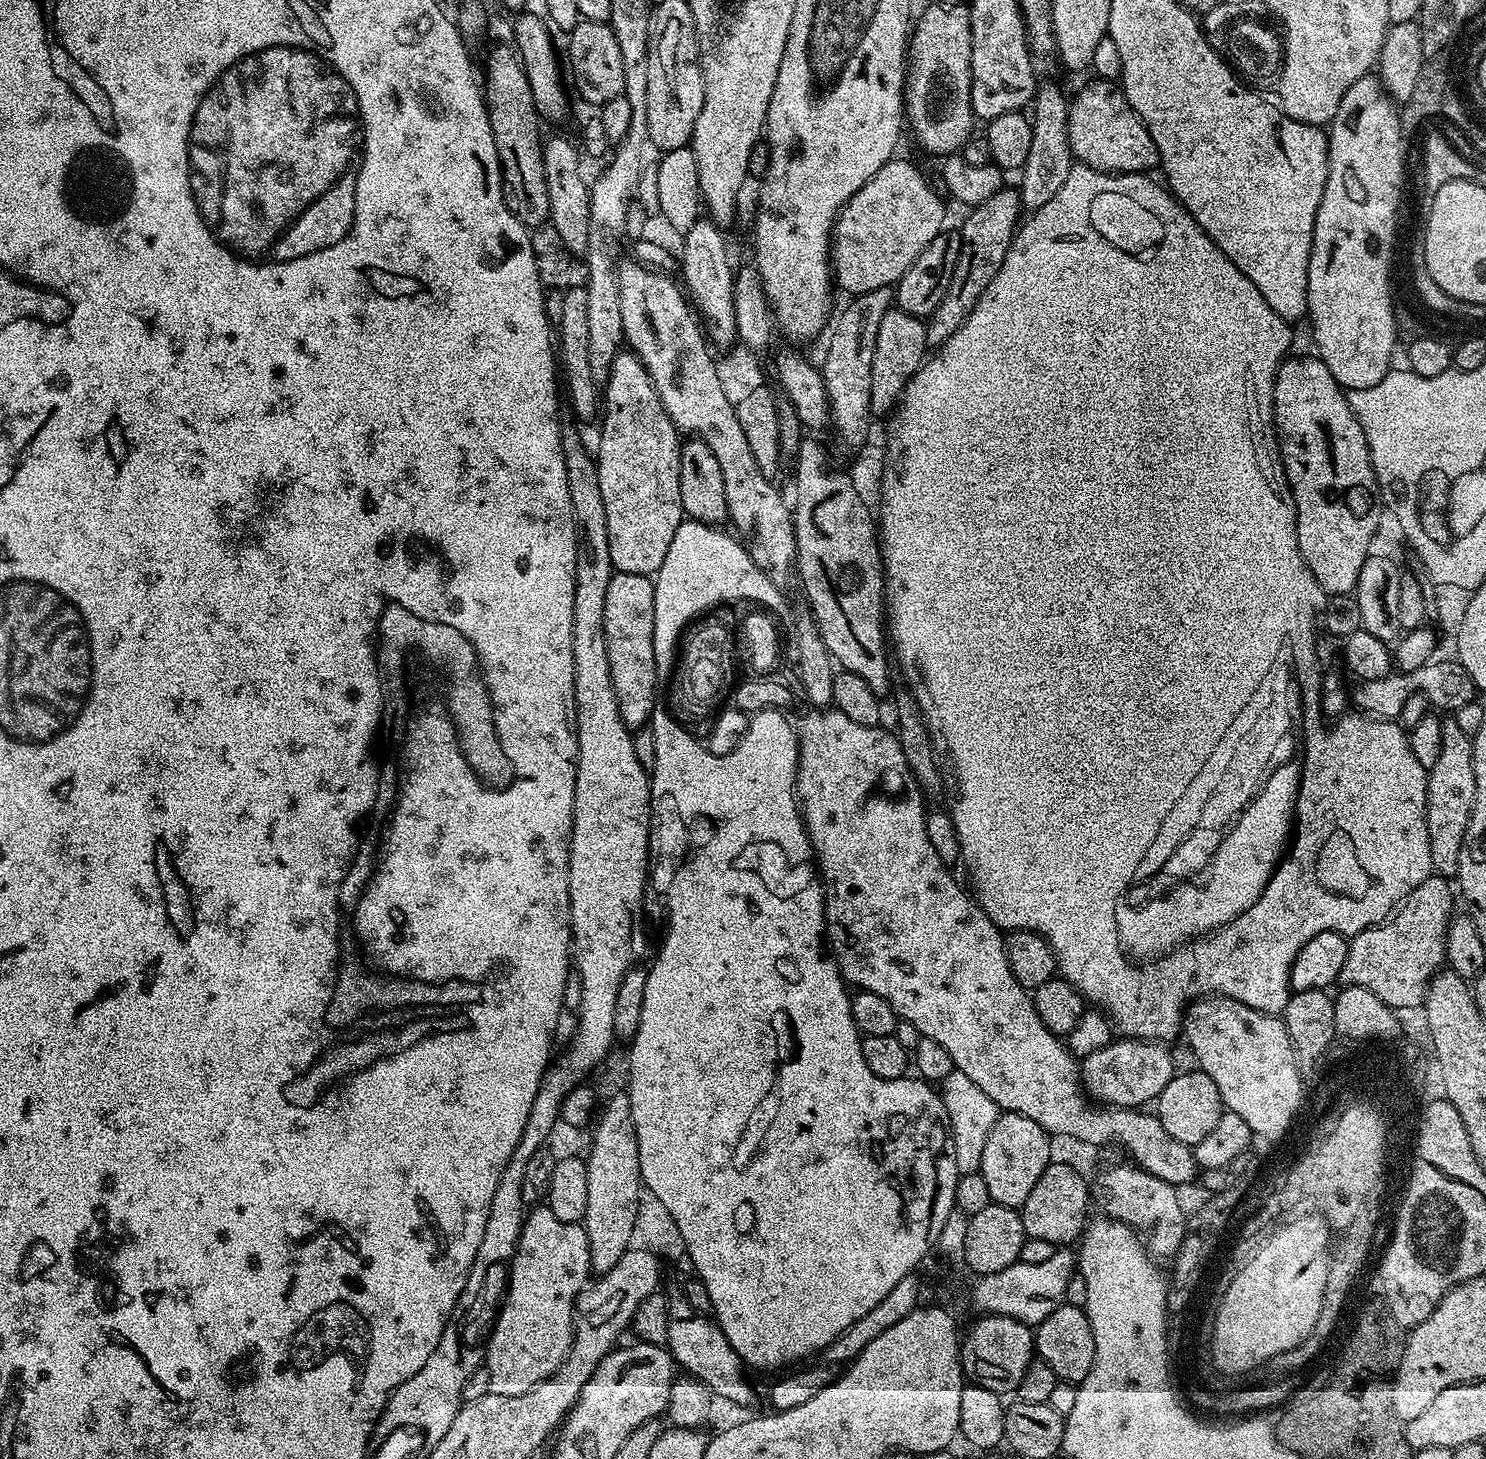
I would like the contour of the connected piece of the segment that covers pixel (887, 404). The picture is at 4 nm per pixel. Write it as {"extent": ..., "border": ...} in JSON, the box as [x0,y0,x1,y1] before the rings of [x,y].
{"extent":[870,306,927,417],"border":[[[893,306],[878,322],[878,338],[874,342],[874,366],[870,366],[870,406],[873,417],[887,417],[900,402],[904,388],[926,359],[927,342],[925,321]]]}

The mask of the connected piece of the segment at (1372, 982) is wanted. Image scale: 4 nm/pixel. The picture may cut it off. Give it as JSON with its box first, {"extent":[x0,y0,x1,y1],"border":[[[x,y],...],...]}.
{"extent":[1339,874,1453,1009],"border":[[[1433,874],[1421,882],[1403,904],[1382,924],[1361,928],[1348,940],[1346,962],[1342,962],[1339,983],[1370,990],[1387,1008],[1419,1009],[1428,983],[1445,967],[1446,934],[1453,918],[1452,888],[1447,879]]]}

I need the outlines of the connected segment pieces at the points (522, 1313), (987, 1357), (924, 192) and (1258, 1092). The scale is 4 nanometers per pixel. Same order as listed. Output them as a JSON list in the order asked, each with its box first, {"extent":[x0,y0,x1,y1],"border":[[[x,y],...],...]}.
[{"extent":[486,1206,592,1396],"border":[[[536,1206],[524,1217],[524,1225],[518,1238],[516,1252],[512,1255],[510,1269],[512,1273],[508,1276],[508,1297],[504,1300],[504,1305],[500,1308],[500,1317],[496,1320],[496,1325],[492,1328],[492,1337],[488,1340],[488,1356],[486,1352],[486,1367],[490,1374],[489,1393],[493,1396],[521,1396],[529,1392],[534,1386],[538,1386],[548,1376],[552,1376],[558,1369],[560,1363],[568,1357],[568,1351],[572,1345],[572,1329],[574,1327],[574,1313],[576,1311],[576,1299],[578,1294],[589,1283],[592,1263],[590,1262],[590,1246],[586,1238],[586,1230],[583,1223],[571,1224],[570,1222],[558,1222],[554,1214],[547,1206]]]},{"extent":[959,1315,1034,1394],"border":[[[981,1315],[965,1331],[960,1346],[959,1367],[971,1383],[1001,1394],[1015,1393],[1020,1387],[1029,1364],[1034,1359],[1034,1332],[1014,1318]]]},{"extent":[830,160,944,296],"border":[[[889,160],[836,217],[830,271],[837,287],[853,296],[895,285],[944,227],[944,204],[931,182],[910,161]]]},{"extent":[1182,994,1298,1136],"border":[[[1214,994],[1187,1005],[1182,1034],[1198,1062],[1197,1067],[1213,1079],[1225,1109],[1241,1114],[1258,1132],[1278,1136],[1294,1110],[1298,1080],[1290,1054],[1292,1048],[1275,1015],[1229,996]]]}]

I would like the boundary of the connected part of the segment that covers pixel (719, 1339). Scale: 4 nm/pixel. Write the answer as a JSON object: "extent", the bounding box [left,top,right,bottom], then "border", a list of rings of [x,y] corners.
{"extent":[667,1298,756,1408],"border":[[[683,1298],[669,1299],[667,1349],[672,1353],[672,1359],[687,1375],[694,1380],[700,1380],[717,1397],[729,1400],[740,1408],[748,1408],[756,1400],[756,1392],[750,1381],[744,1377],[745,1365],[740,1355],[730,1346],[726,1334],[720,1329],[715,1319],[707,1315],[694,1314],[690,1305]]]}

